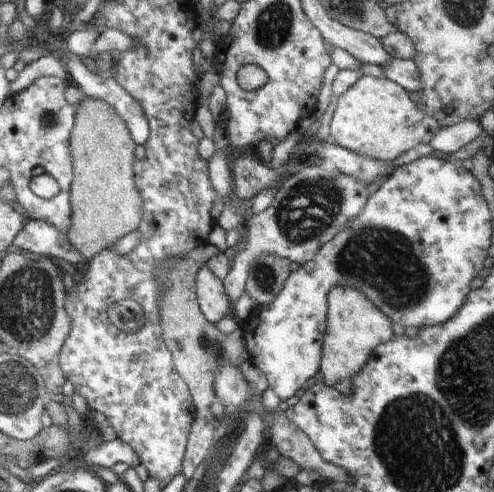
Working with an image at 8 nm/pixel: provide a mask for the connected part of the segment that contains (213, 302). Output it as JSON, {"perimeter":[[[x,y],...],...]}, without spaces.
{"perimeter":[[[204,265],[195,278],[195,293],[201,313],[211,323],[231,315],[231,302],[226,294],[223,280],[220,280]]]}

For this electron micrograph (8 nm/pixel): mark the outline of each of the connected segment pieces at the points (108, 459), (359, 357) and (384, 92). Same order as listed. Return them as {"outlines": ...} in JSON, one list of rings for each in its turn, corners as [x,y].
{"outlines":[[[[120,439],[103,442],[94,450],[88,450],[85,453],[80,452],[74,460],[78,458],[83,463],[85,460],[87,465],[104,468],[111,468],[118,462],[124,462],[124,464],[128,464],[132,468],[141,464],[136,451],[128,443],[122,442]]],[[[352,287],[332,288],[327,298],[326,332],[319,366],[325,384],[334,387],[337,382],[350,383],[372,355],[373,350],[394,336],[392,323],[359,290]]],[[[361,76],[336,102],[328,125],[328,139],[352,152],[376,160],[391,162],[416,144],[430,144],[440,128],[434,118],[422,112],[410,99],[407,90],[384,76]]]]}

